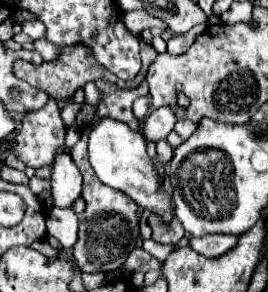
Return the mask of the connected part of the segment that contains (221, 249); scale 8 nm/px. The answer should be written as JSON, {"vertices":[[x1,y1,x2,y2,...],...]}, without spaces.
{"vertices":[[209,235,209,237,191,237,189,245,201,253,203,257,215,259,221,257,223,253,227,253,229,249,233,249,237,245,237,237,235,235]]}

